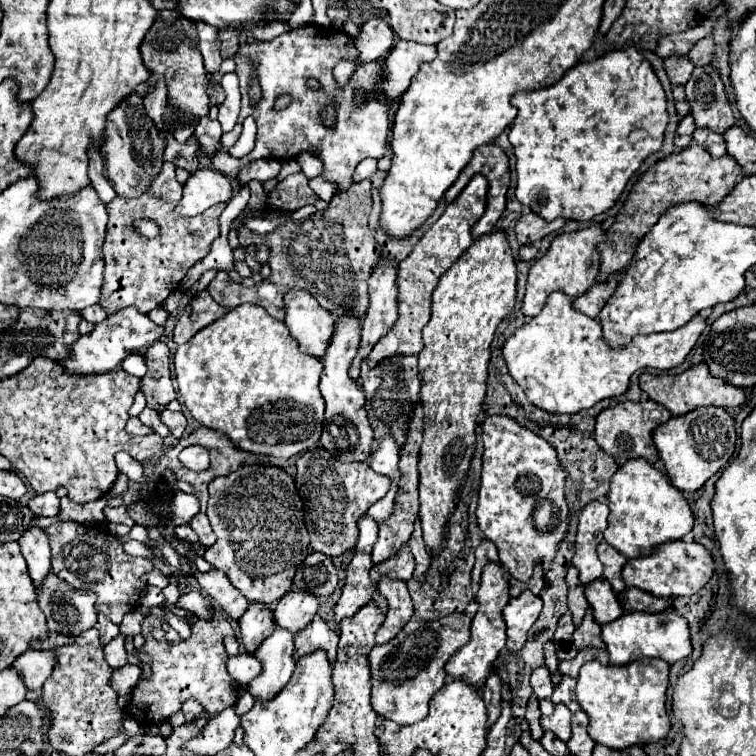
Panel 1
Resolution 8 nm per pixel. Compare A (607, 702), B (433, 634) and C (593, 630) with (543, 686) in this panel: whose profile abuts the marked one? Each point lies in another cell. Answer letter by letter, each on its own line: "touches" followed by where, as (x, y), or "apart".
A: apart
B: apart
C: apart

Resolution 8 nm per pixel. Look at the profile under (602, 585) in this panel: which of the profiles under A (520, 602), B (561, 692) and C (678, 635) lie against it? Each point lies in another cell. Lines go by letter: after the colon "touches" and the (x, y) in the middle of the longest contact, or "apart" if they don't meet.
A: apart
B: apart
C: touches (613, 620)

